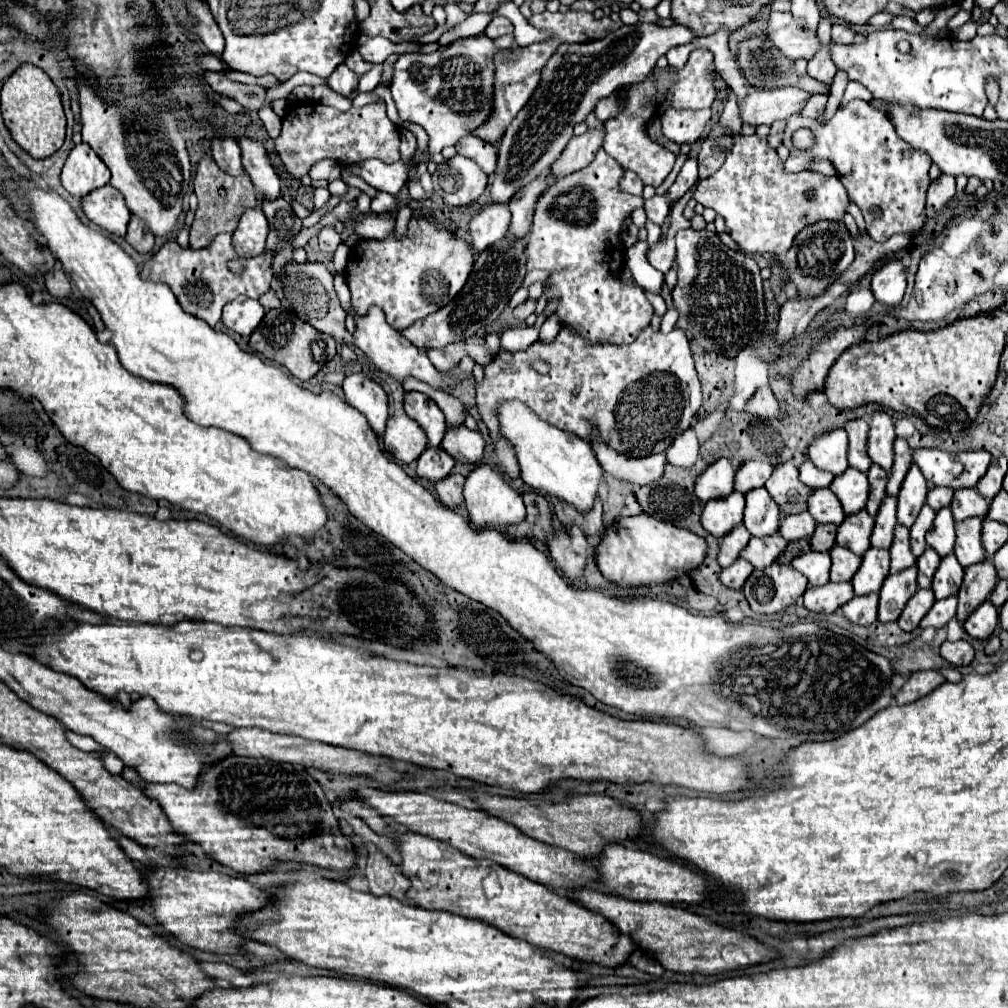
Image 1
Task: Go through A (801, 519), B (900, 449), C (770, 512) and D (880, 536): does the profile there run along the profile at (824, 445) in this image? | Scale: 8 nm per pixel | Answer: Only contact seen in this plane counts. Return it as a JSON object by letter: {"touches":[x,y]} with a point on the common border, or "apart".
{"A":"apart","B":"apart","C":"apart","D":"apart"}

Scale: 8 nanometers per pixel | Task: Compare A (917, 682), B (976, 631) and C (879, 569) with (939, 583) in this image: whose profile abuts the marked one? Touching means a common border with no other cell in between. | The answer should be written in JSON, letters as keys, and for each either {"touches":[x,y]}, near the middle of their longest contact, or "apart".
{"A":"apart","B":"apart","C":"apart"}

